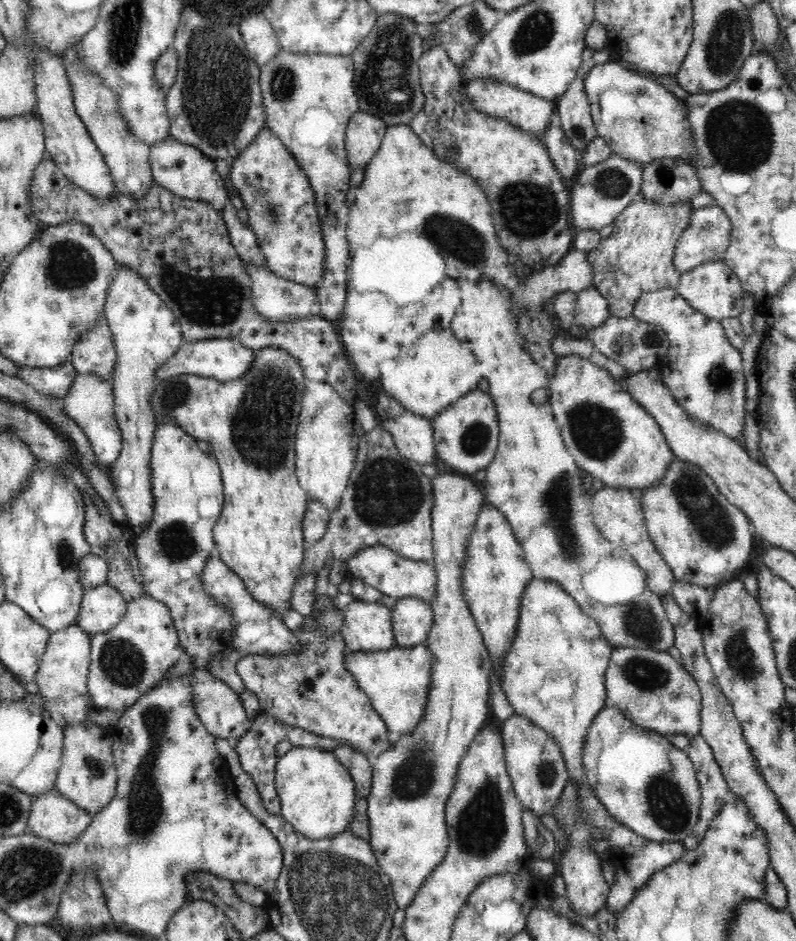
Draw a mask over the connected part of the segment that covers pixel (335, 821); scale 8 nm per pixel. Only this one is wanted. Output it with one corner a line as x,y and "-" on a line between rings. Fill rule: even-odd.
292,746
279,758
275,766
275,785
281,802
281,815
303,838
335,837
338,833
348,830
354,818
355,784
349,770
334,757
332,750

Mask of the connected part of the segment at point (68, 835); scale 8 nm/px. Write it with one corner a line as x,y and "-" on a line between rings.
54,789
33,798
27,829
54,844
70,844
90,822
92,816

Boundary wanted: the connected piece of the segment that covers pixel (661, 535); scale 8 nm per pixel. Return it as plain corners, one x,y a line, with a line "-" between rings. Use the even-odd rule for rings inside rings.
675,457
662,481
648,491
641,492
641,510
650,538
662,559
673,570
678,582
696,586
720,586
735,576
739,567
744,568
752,552
750,531
752,524
736,505
722,495
712,478
699,466
-
714,548
720,574
704,574
700,562
706,562
706,554

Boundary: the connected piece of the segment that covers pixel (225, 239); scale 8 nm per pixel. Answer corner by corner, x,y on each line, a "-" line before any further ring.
42,160
36,166
28,197
32,214
38,222
50,227
74,220
85,224
104,243
118,264
140,273
140,277
160,295
178,319
184,341
236,339
255,351
262,347
280,347
298,359
307,380
329,384
350,405
358,397
360,384
356,382
356,370
344,345
338,340
335,322
313,316
276,323
254,309
252,280
245,262
231,243
226,219
209,202
179,197
156,182
138,197
118,193
107,199
96,199
74,184
52,160

